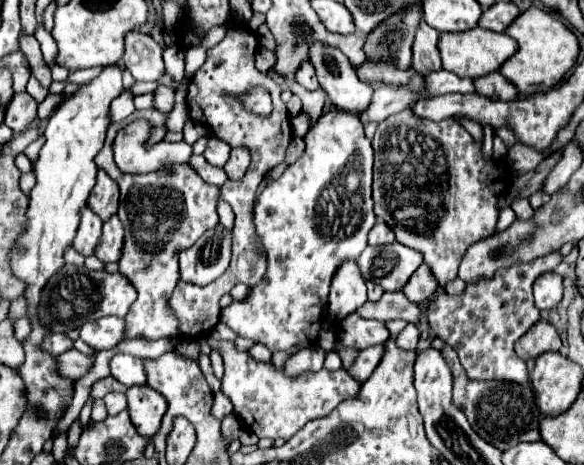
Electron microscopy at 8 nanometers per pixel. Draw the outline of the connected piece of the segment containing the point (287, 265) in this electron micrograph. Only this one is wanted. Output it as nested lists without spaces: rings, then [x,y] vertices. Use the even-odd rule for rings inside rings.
[[[330,109],[306,133],[304,143],[306,149],[302,157],[290,165],[278,181],[264,187],[264,191],[258,195],[258,217],[254,217],[254,225],[268,259],[264,279],[248,289],[246,299],[234,299],[220,313],[220,321],[234,333],[262,343],[270,351],[290,351],[292,347],[302,349],[318,343],[334,273],[346,259],[358,259],[368,245],[368,231],[376,223],[372,199],[374,153],[358,115]]]

